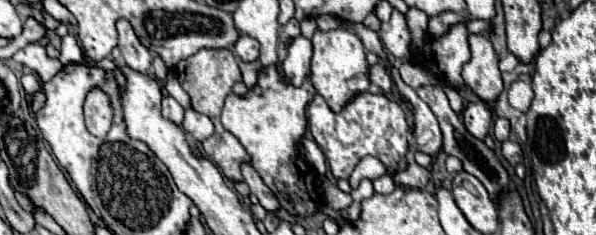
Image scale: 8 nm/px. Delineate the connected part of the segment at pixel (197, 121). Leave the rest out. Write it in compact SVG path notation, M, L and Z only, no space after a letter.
M193 108L185 110L185 118L181 122L181 128L197 142L203 142L205 138L209 138L213 134L213 124L205 114L195 112Z

